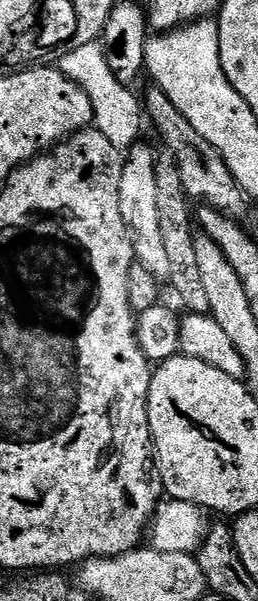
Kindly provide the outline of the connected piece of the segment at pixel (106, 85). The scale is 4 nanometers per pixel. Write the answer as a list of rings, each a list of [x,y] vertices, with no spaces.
[[[93,41],[87,46],[81,46],[73,50],[59,61],[61,73],[69,76],[91,98],[93,107],[93,124],[103,134],[103,138],[111,141],[111,146],[122,150],[128,150],[142,139],[140,115],[133,116],[133,96],[128,87],[119,83],[115,74],[111,72],[111,66],[107,64],[104,45],[100,41]]]

